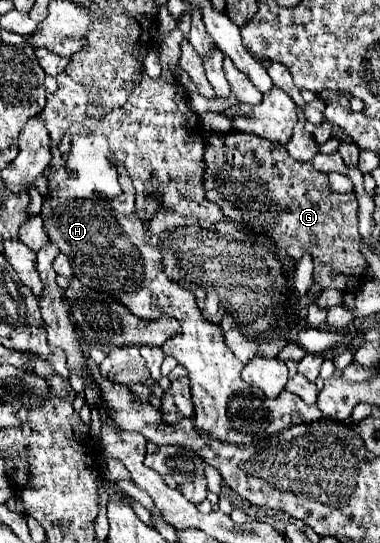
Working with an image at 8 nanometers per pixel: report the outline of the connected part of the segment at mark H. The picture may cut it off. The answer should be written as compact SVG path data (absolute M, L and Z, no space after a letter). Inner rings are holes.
M66 72L58 74L56 82L58 90L46 94L46 106L40 112L52 140L52 174L48 174L48 196L40 216L48 238L68 256L74 276L84 286L100 294L106 292L112 300L122 302L122 306L130 308L130 312L142 320L170 316L180 322L182 330L178 336L170 336L170 340L162 344L162 350L188 370L194 426L206 440L238 444L240 440L270 436L294 424L320 420L320 408L316 404L306 404L296 394L284 390L276 398L266 398L262 390L244 384L240 378L244 366L224 344L220 324L208 322L196 306L196 296L164 274L160 250L148 244L148 222L158 212L158 206L210 224L222 220L220 208L208 202L202 190L206 132L200 118L188 108L184 86L180 82L168 84L162 78L154 80L142 74L126 106L98 120L86 116L90 92L82 84L70 80ZM72 122L94 124L94 128L74 136L68 154L62 154L58 146ZM118 164L126 166L136 188L136 208L130 216L118 214L110 206L120 186L116 172Z

